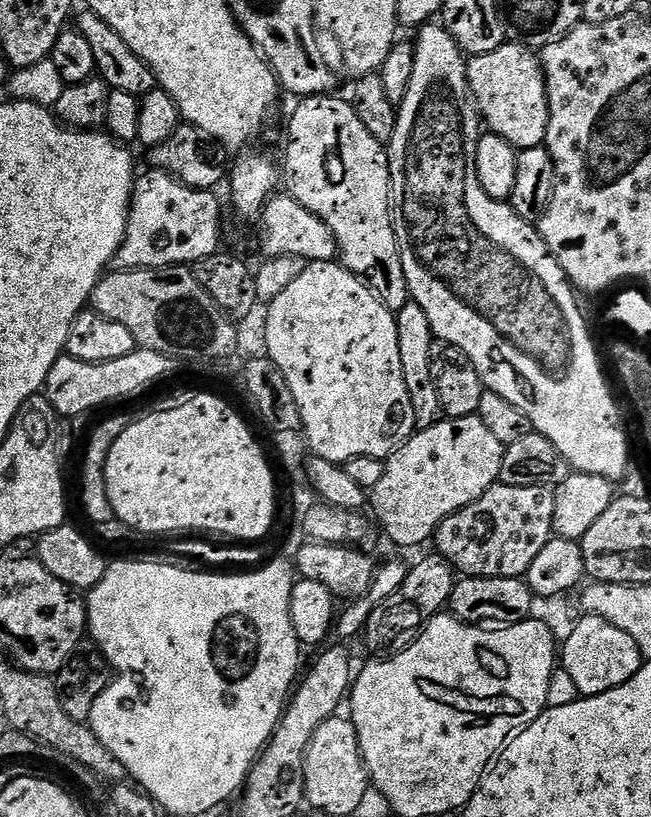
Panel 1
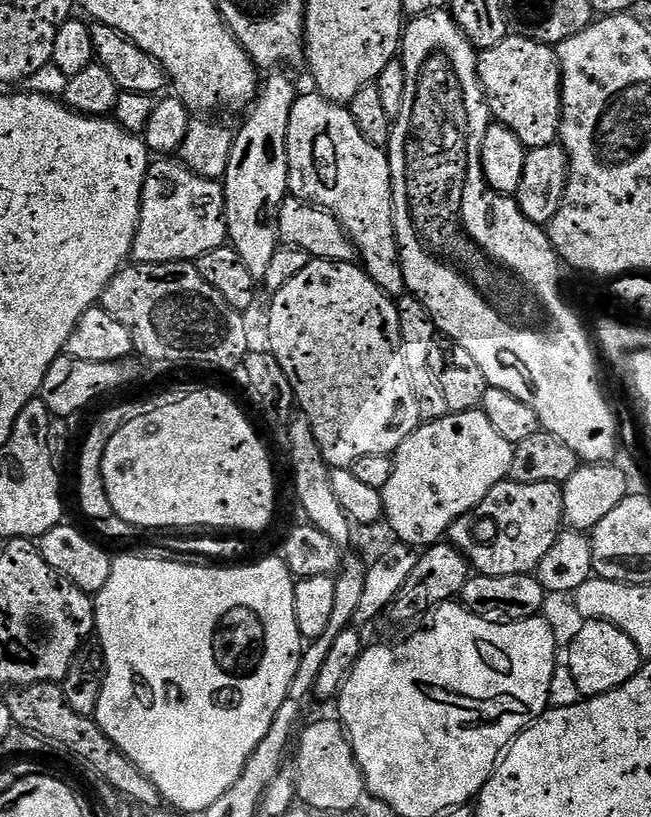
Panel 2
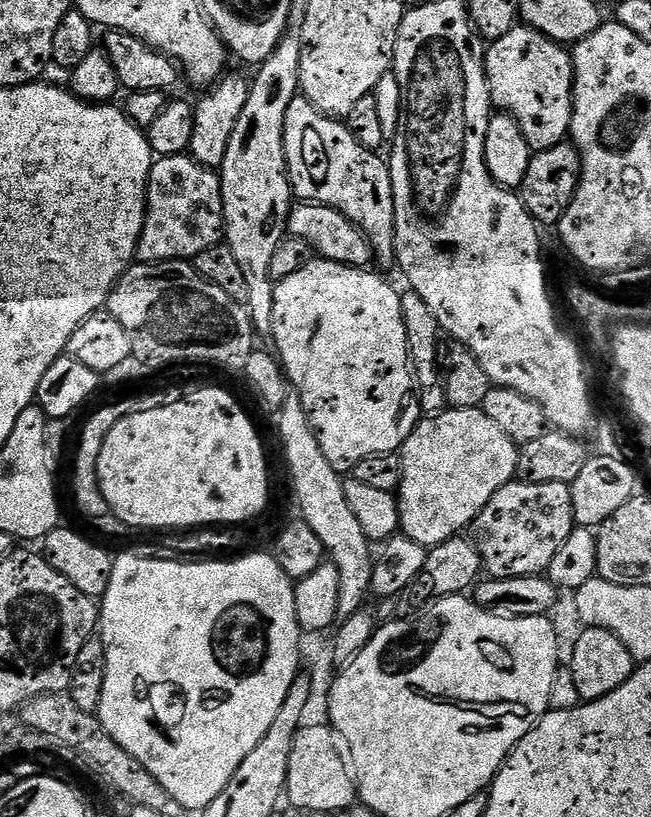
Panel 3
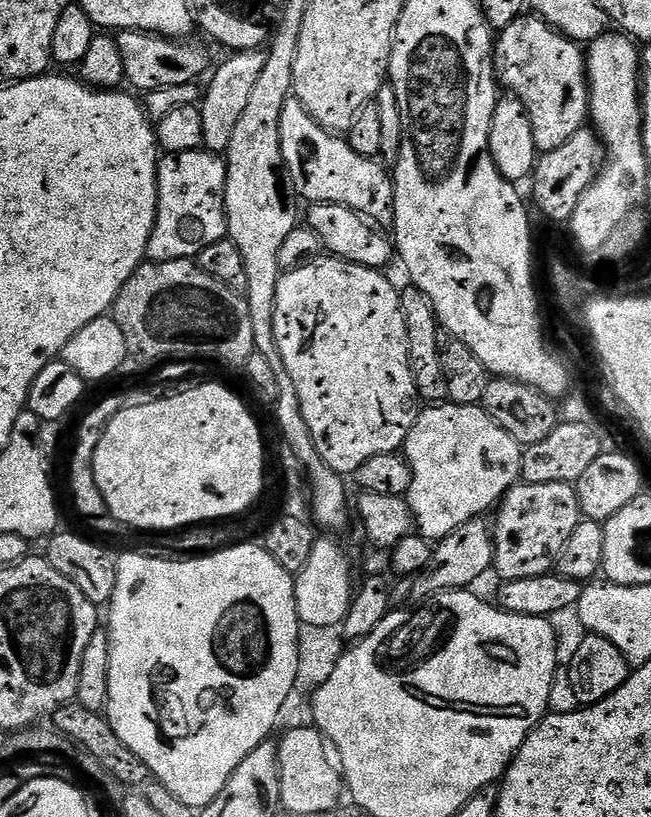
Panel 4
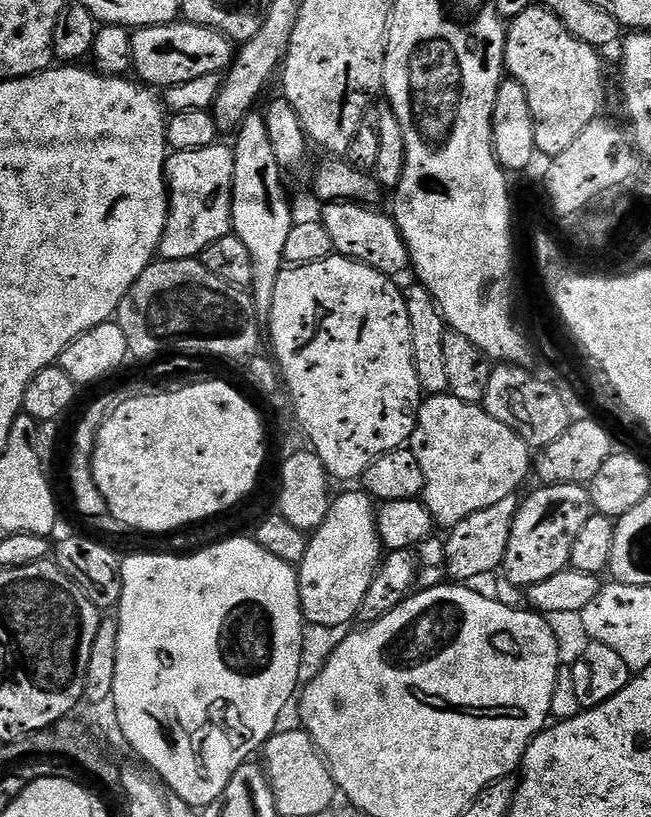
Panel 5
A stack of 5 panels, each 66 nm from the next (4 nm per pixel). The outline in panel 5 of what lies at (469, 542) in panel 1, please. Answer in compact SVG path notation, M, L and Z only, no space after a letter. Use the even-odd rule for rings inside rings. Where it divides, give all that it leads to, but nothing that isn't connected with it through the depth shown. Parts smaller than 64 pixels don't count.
M545 484L536 486L525 500L516 505L512 533L506 546L502 572L507 580L521 590L527 590L546 578L554 578L570 565L570 549L574 538L594 509L589 489L583 484Z

